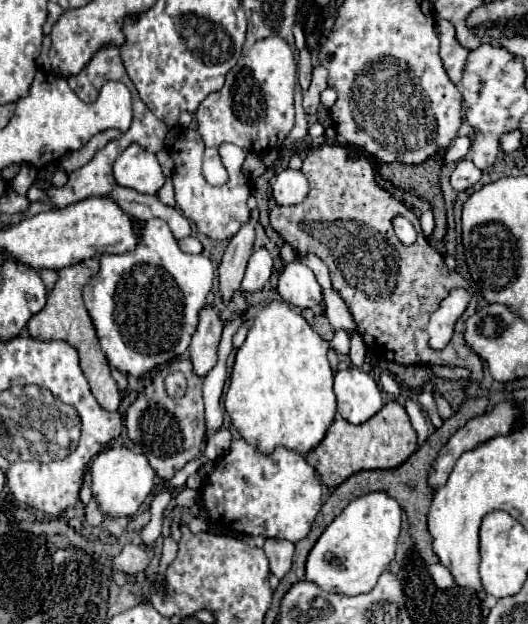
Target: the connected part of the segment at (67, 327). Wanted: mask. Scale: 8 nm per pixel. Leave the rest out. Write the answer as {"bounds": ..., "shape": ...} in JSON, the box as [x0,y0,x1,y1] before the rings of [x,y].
{"bounds":[27,259,121,411],"shape":[[[87,259],[87,261],[81,261],[81,263],[75,263],[71,267],[63,267],[59,271],[59,279],[51,291],[51,295],[47,297],[47,303],[45,307],[33,315],[27,323],[27,331],[33,339],[61,339],[61,341],[67,341],[71,343],[77,353],[79,353],[79,361],[81,361],[81,369],[83,369],[83,375],[85,379],[89,381],[91,385],[91,393],[93,397],[99,401],[99,405],[107,411],[117,411],[119,403],[121,403],[121,391],[117,387],[117,383],[113,381],[111,373],[109,373],[109,363],[105,359],[105,353],[101,351],[99,347],[99,341],[97,341],[97,335],[95,335],[95,327],[91,323],[91,317],[87,315],[87,309],[83,305],[83,299],[81,299],[81,293],[83,293],[83,287],[89,283],[89,279],[99,271],[99,259]]]}

